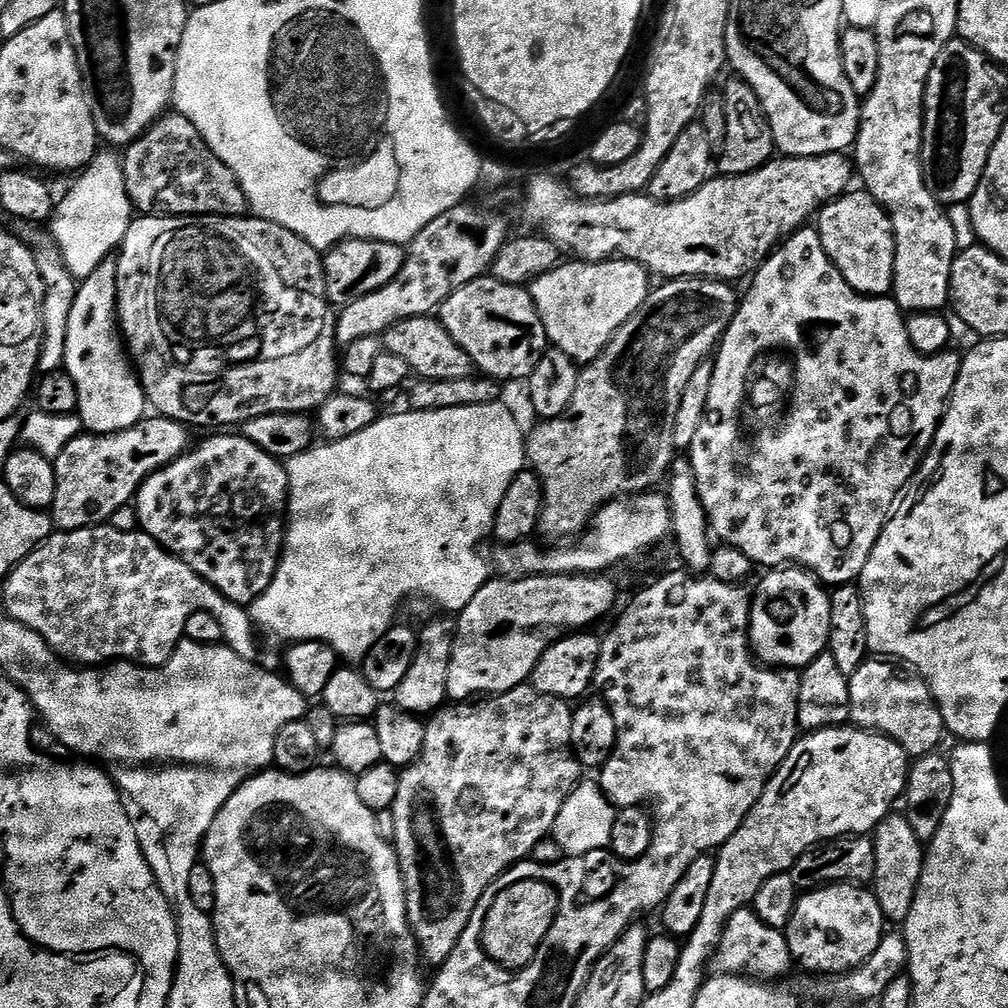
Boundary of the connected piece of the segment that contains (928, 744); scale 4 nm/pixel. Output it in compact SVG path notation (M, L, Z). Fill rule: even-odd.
M869 658L848 677L848 685L850 720L855 727L889 736L912 758L925 756L941 747L940 739L946 736L944 719L925 680L887 659Z

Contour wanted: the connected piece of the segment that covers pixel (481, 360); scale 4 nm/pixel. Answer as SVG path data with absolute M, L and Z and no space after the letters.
M491 274L479 276L474 282L462 286L454 294L450 294L450 298L446 298L446 302L441 304L438 309L438 319L450 334L450 338L454 338L454 342L458 342L458 346L462 346L462 350L466 350L473 365L485 377L491 377L497 382L527 381L534 366L538 366L538 362L550 348L546 326L542 326L542 318L538 318L538 310L532 301L531 291L519 284L498 282L496 277Z

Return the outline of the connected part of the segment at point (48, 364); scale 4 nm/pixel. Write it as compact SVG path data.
M18 220L15 221L14 228L21 240L33 246L32 257L38 266L38 274L42 278L44 287L44 307L42 309L44 341L40 347L39 371L44 374L58 372L63 369L66 358L66 325L70 322L70 310L74 307L78 281L70 274L70 270L66 270L58 246L41 225Z

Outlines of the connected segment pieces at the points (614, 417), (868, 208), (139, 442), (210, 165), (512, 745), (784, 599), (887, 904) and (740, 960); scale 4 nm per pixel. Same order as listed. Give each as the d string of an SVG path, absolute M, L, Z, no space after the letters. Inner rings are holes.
M685 278L683 280L668 280L667 282L661 283L664 284L661 288L653 287L651 291L648 293L648 297L646 298L646 302L642 302L642 306L637 310L635 314L630 317L629 320L626 321L625 324L620 327L618 331L614 334L614 338L610 338L610 342L606 346L606 350L602 350L602 354L594 361L589 364L583 365L580 368L580 377L578 378L578 386L574 386L574 398L570 398L570 406L566 411L558 418L554 418L553 420L545 420L543 422L537 423L537 428L533 430L533 432L529 431L526 436L526 460L530 465L531 471L536 473L536 477L540 479L541 484L544 485L544 509L542 510L542 514L540 515L540 528L543 531L548 531L552 536L572 536L568 538L576 538L583 533L584 529L588 527L589 524L592 523L592 517L595 516L596 511L600 508L603 508L604 505L608 504L611 500L618 500L621 498L627 498L629 496L635 496L639 493L646 492L657 487L656 483L663 481L665 477L669 475L670 469L672 467L672 462L674 459L674 418L678 418L678 406L682 402L682 390L686 390L686 385L690 383L690 378L694 374L694 370L698 370L698 366L704 361L709 359L715 353L720 339L724 337L726 334L726 330L730 326L730 322L734 318L734 314L736 313L736 309L738 307L738 292L736 296L736 292L731 283L725 282L723 280L709 280L707 278Z
M849 191L839 200L825 204L818 213L822 246L846 282L861 296L888 296L894 278L896 243L887 212L867 191Z
M152 414L121 432L74 437L62 454L54 458L56 485L50 509L53 525L62 532L107 525L114 510L122 510L122 506L135 501L137 490L150 474L162 470L188 451L188 432L178 421Z
M169 110L154 121L133 144L122 152L126 194L141 216L243 216L249 211L248 199L234 174L206 146L202 134L181 112Z
M521 686L509 692L502 692L499 696L480 698L475 702L456 702L451 706L445 706L439 712L433 712L425 723L422 754L414 763L400 772L398 798L394 798L394 806L391 810L394 814L394 838L396 839L394 847L406 894L408 927L412 929L412 939L416 942L423 963L425 960L433 966L445 964L454 946L458 946L458 938L462 938L462 930L466 930L466 922L470 922L470 914L474 914L474 906L478 898L485 896L492 885L515 864L529 859L538 842L551 837L552 827L558 818L558 810L562 810L566 798L570 798L570 794L579 786L582 779L582 769L575 754L572 753L573 711L573 705L569 701L535 692L530 686Z
M799 566L768 570L763 575L752 598L748 627L752 654L761 665L770 668L803 670L828 646L832 605L829 589L816 579L813 572Z
M890 814L876 828L872 845L874 846L874 878L870 888L876 893L878 906L882 906L885 921L903 925L904 919L910 914L910 906L914 906L916 891L922 878L925 845L914 834L907 815Z
M746 907L738 910L728 920L716 952L712 955L711 967L720 974L776 982L779 981L779 976L786 975L794 968L794 961L787 935L779 928L766 926L766 922L762 922L762 918L758 918L758 914L751 907Z

